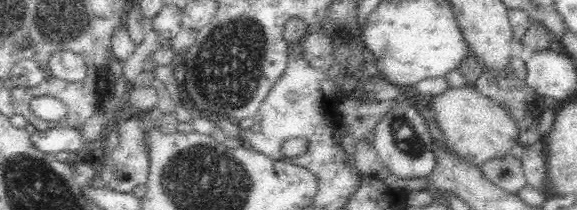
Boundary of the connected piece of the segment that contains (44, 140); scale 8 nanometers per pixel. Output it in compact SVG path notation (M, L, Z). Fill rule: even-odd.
M49 125L30 136L33 146L41 152L55 155L58 152L79 151L83 146L83 135L75 127Z

